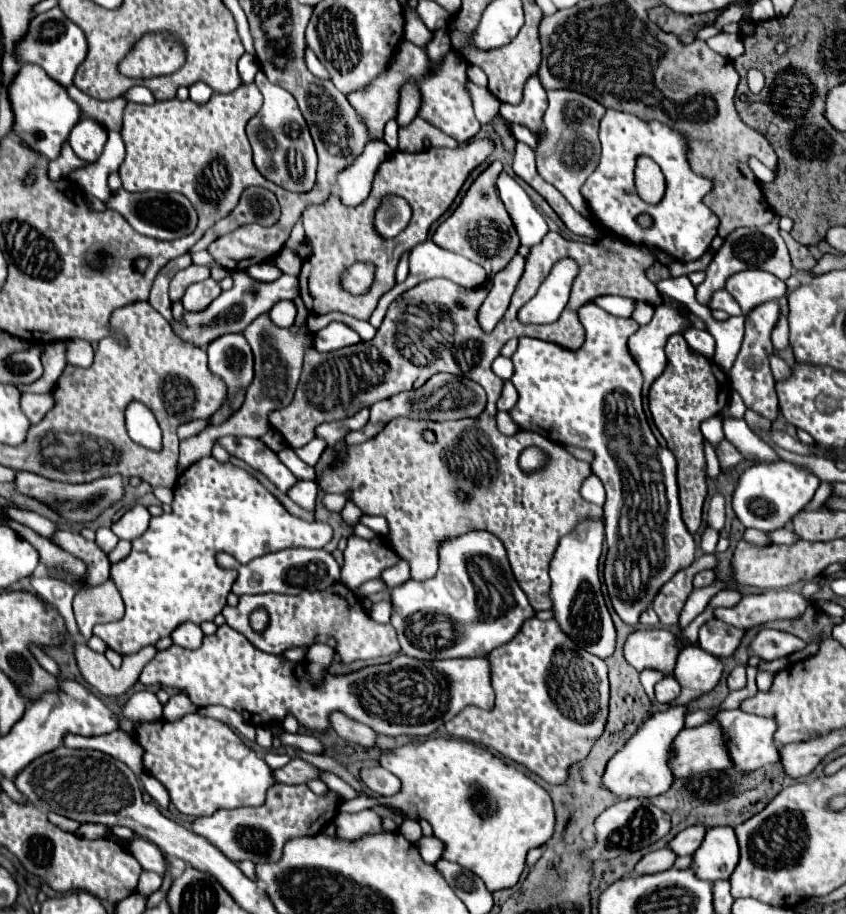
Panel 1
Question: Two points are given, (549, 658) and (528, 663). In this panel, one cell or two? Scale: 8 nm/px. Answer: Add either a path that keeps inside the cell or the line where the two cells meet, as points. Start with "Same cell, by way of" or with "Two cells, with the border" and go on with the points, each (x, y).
Same cell, by way of (537, 656)

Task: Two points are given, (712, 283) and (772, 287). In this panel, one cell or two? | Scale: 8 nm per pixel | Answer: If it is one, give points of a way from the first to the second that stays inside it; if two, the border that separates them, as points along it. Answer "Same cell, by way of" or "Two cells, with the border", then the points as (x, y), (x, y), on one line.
Two cells, with the border (725, 289), (727, 280), (731, 276), (734, 276), (737, 272), (752, 269), (764, 270), (769, 272), (769, 274), (774, 274), (779, 280), (785, 281)

